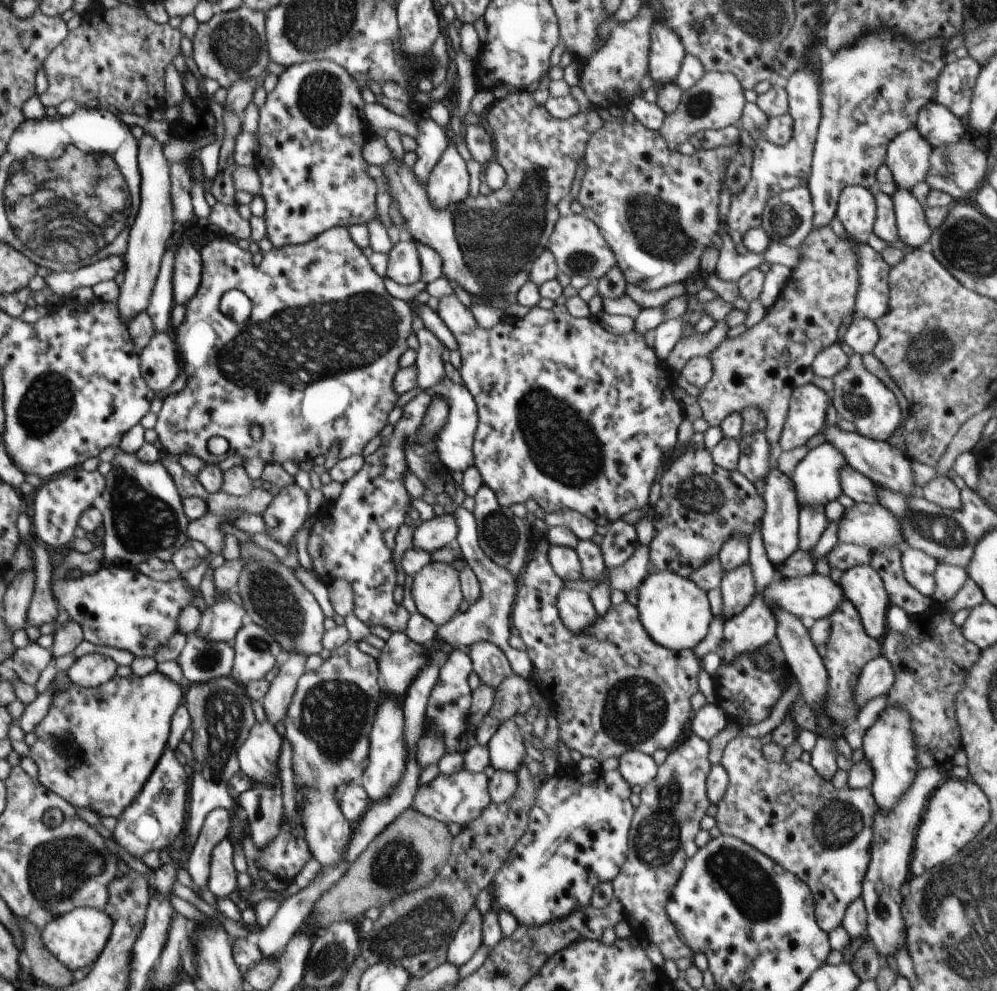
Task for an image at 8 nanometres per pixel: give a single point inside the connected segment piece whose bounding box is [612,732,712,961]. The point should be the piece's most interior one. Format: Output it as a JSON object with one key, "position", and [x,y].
{"position":[662,833]}

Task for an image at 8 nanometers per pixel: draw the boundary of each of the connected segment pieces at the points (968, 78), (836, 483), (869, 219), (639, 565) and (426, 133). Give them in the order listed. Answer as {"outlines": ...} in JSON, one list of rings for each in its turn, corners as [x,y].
{"outlines":[[[[953,58],[948,61],[940,76],[938,76],[935,102],[946,106],[957,118],[968,115],[972,94],[980,75],[978,62],[966,58]]],[[[821,444],[810,450],[790,476],[798,508],[825,506],[837,500],[842,494],[840,470],[846,464],[844,454],[840,454],[832,444]]],[[[846,186],[840,194],[836,217],[847,234],[864,239],[873,233],[876,198],[871,188]]],[[[638,544],[634,554],[621,566],[609,571],[608,582],[612,590],[624,593],[638,589],[645,577],[649,575],[650,548],[644,544]]],[[[417,118],[416,128],[418,128],[415,151],[417,162],[412,168],[412,172],[416,174],[416,178],[420,182],[426,182],[432,168],[438,164],[438,160],[442,158],[442,152],[446,150],[446,146],[451,140],[446,134],[446,130],[430,118]]]]}

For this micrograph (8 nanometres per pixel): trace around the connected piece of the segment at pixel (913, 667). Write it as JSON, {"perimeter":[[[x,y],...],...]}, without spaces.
{"perimeter":[[[933,602],[927,613],[912,618],[905,632],[888,632],[881,649],[895,673],[886,706],[906,710],[910,716],[916,762],[923,768],[941,767],[949,763],[958,750],[963,750],[954,700],[964,686],[971,664],[981,652],[978,646],[966,640],[961,628],[951,620],[954,614],[948,610],[947,603]]]}

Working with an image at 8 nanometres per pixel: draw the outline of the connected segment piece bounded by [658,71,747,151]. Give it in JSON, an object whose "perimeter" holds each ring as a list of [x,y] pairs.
{"perimeter":[[[706,71],[695,86],[682,92],[676,110],[672,114],[666,114],[658,134],[664,138],[669,150],[678,151],[678,146],[689,142],[690,138],[700,132],[718,131],[739,125],[747,102],[744,91],[734,74]]]}

